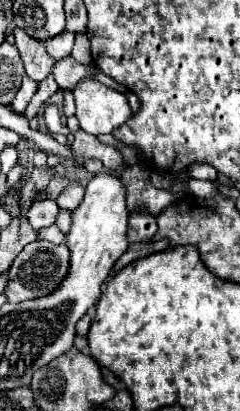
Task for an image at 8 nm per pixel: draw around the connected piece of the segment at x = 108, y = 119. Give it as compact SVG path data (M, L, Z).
M82 80L74 88L74 100L80 128L90 134L112 134L132 116L128 98L98 80Z

